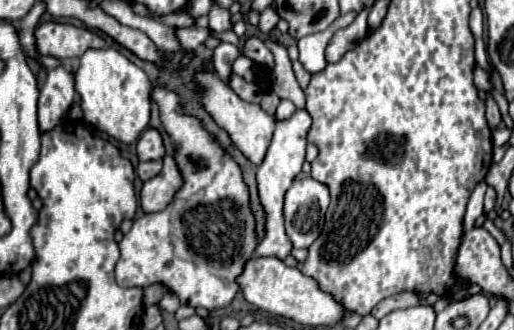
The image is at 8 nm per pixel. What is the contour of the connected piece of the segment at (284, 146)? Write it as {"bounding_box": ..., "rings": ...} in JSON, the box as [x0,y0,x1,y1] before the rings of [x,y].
{"bounding_box":[254,110,310,258],"rings":[[[296,110],[290,118],[286,120],[276,120],[276,130],[272,144],[268,148],[268,154],[264,162],[258,166],[258,194],[262,200],[262,206],[266,210],[266,238],[259,241],[254,255],[256,257],[276,256],[276,258],[286,258],[292,250],[292,244],[284,232],[284,218],[282,218],[282,204],[284,204],[284,194],[290,188],[292,180],[296,174],[300,174],[302,164],[304,164],[304,152],[306,152],[306,134],[310,130],[310,114],[306,110]]]}

